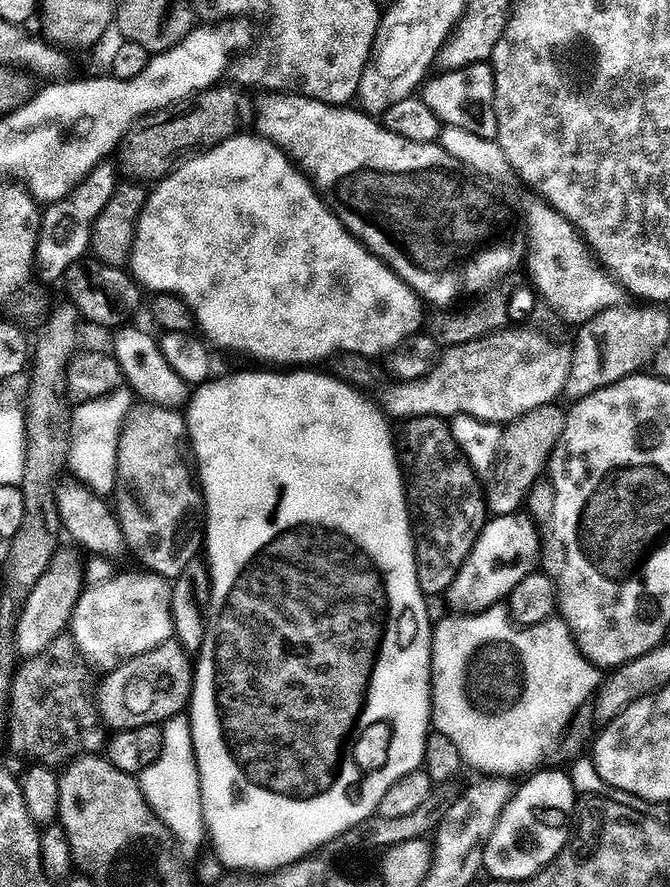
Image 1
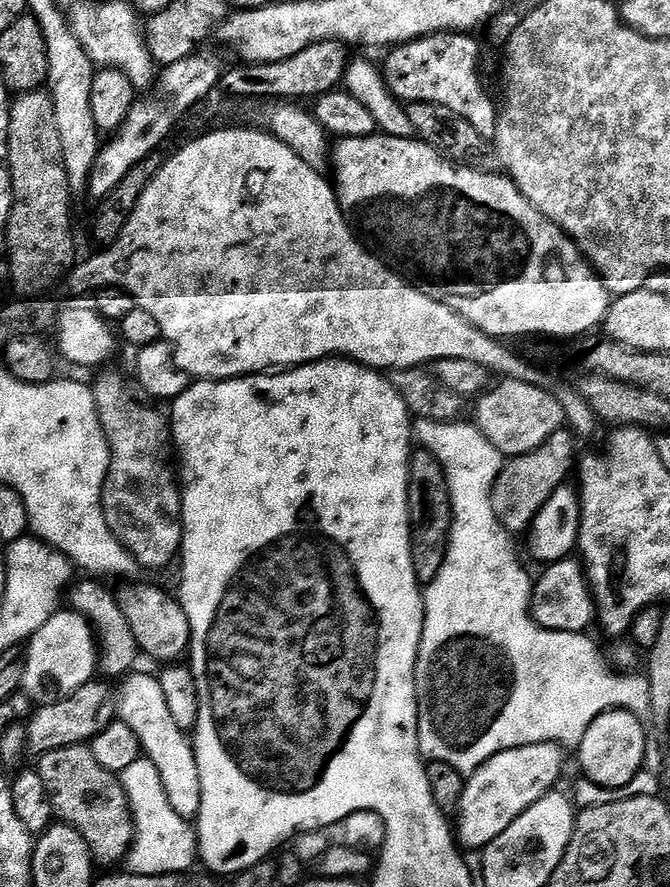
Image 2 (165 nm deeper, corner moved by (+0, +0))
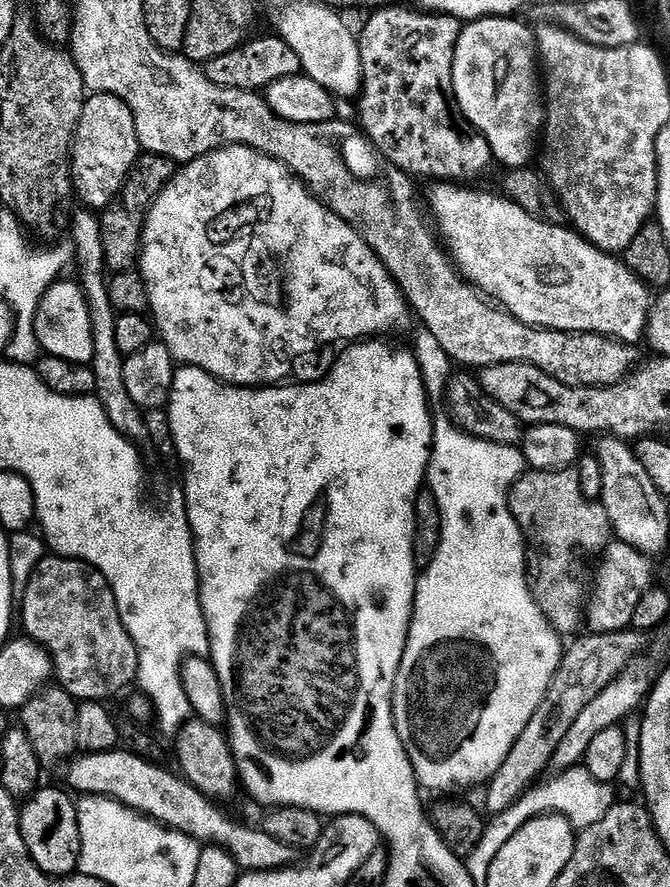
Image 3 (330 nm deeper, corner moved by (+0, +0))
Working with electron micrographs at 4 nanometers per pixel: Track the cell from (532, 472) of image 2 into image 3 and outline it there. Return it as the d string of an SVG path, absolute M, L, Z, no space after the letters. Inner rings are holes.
M576 470L525 471L512 485L510 493L511 519L528 535L526 540L526 567L528 586L536 604L544 612L553 628L561 634L572 632L581 626L586 616L586 597L589 595L588 579L594 576L592 563L603 557L605 548L613 539L613 530L606 510L600 502L593 502L584 495L582 479Z

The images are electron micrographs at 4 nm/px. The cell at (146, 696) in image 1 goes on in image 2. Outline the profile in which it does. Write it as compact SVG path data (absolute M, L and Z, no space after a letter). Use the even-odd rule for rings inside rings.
M96 680L80 687L78 691L60 698L54 704L39 708L31 715L28 725L28 747L31 753L41 756L50 750L69 748L89 743L114 721L116 708L110 688Z

